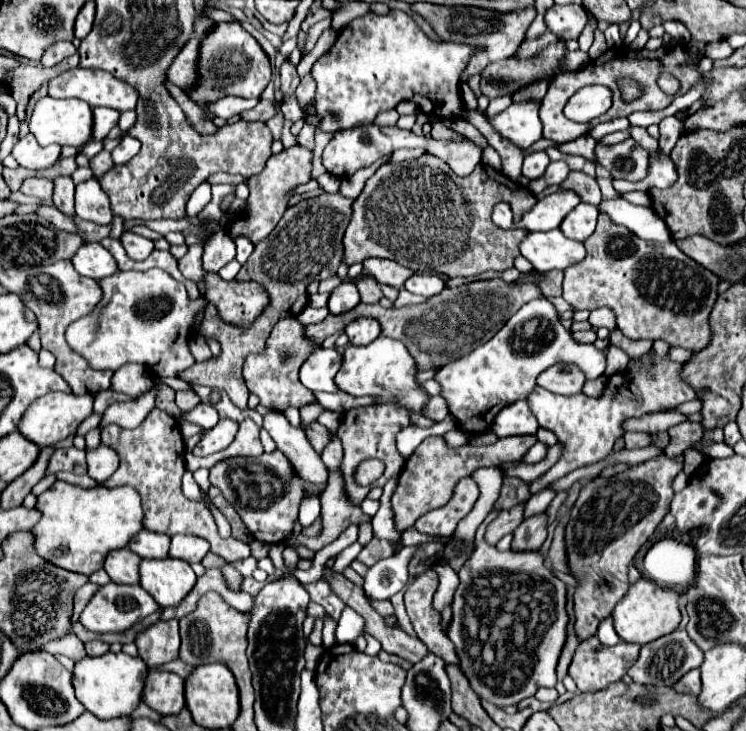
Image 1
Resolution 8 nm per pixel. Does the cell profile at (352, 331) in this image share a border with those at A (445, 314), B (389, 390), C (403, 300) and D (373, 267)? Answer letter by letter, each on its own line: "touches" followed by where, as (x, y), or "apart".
A: touches (367, 316)
B: touches (366, 344)
C: apart
D: apart

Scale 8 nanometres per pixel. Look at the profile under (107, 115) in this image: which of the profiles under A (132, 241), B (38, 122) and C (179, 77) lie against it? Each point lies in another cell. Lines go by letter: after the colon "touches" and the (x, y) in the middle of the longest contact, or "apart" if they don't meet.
A: apart
B: touches (92, 124)
C: apart

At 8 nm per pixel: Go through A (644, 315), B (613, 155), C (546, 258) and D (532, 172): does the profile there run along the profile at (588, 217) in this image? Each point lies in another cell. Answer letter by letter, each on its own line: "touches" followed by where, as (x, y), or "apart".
A: touches (594, 230)
B: apart
C: touches (569, 237)
D: apart

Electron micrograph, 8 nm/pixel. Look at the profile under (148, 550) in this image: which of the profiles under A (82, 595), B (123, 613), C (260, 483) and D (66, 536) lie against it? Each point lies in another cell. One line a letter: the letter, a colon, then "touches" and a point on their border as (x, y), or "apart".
A: apart
B: apart
C: apart
D: touches (134, 535)

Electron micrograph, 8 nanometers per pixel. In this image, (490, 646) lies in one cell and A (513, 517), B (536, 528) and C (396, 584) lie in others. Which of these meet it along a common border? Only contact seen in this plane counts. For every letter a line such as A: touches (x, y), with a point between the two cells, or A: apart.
A: touches (489, 543)
B: touches (524, 550)
C: apart

